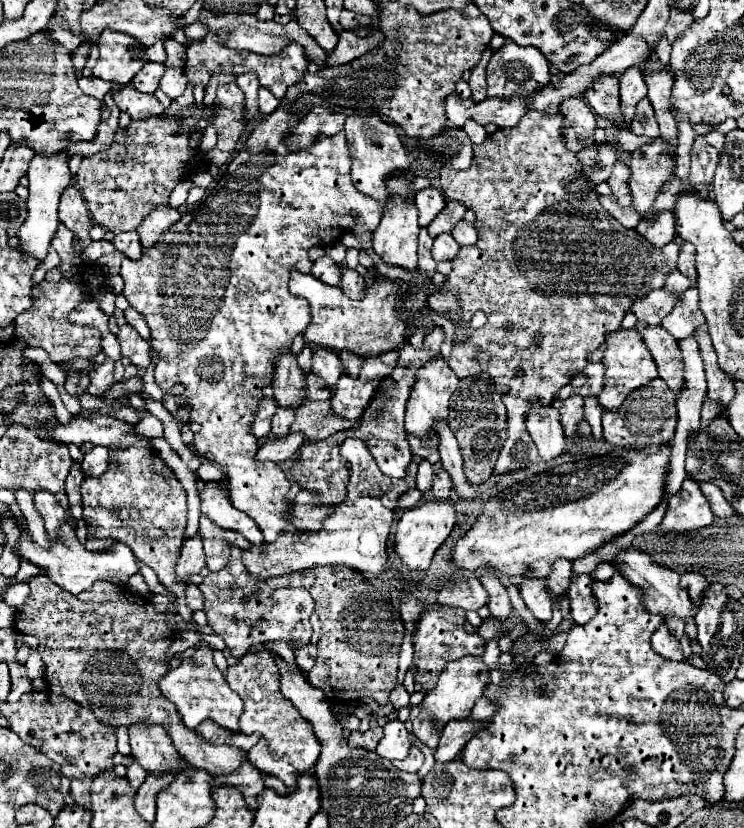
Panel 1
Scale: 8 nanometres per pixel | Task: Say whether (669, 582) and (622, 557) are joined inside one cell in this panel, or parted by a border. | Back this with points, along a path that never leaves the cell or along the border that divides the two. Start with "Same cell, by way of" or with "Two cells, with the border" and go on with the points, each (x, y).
Same cell, by way of (632, 562)

